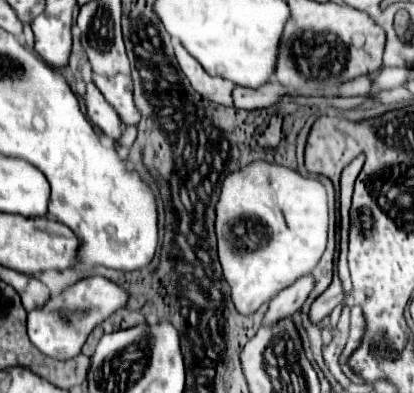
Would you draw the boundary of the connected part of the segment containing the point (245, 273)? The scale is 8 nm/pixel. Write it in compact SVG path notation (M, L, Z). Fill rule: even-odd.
M254 161L222 181L220 199L216 203L216 237L218 237L218 259L226 283L230 285L230 297L238 313L252 315L260 305L268 303L276 293L290 287L300 277L312 273L326 249L328 231L328 203L326 189L318 179L302 177L282 165L268 161Z

